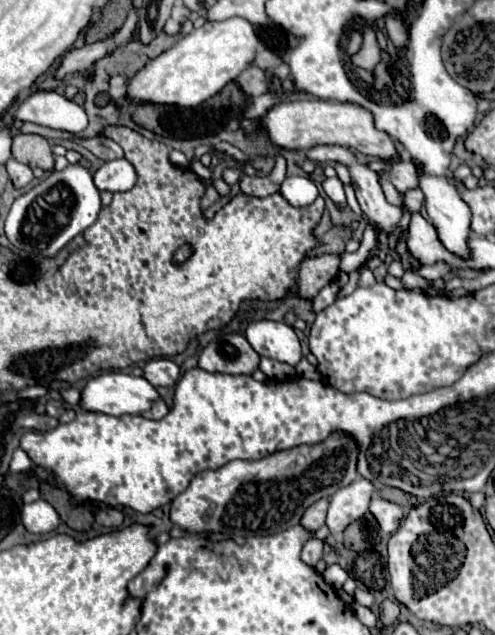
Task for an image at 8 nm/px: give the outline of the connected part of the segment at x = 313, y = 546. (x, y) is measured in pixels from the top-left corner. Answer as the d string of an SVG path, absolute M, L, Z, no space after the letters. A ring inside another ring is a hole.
M310 539L302 549L302 561L310 567L316 567L316 563L322 559L322 541Z

